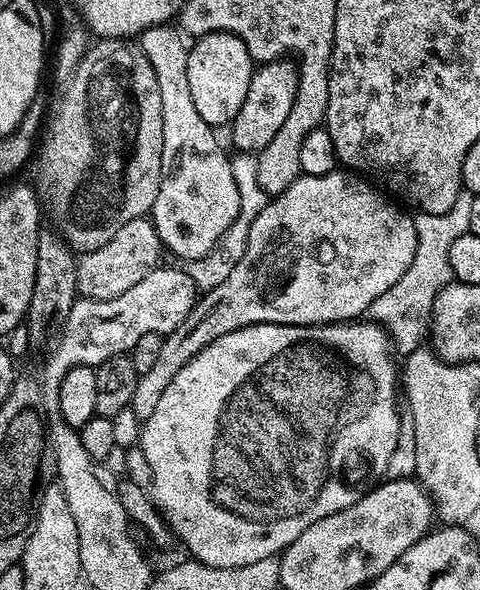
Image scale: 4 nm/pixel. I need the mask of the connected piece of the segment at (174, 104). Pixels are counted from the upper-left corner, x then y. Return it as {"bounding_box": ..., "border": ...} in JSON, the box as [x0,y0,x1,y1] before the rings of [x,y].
{"bounding_box":[140,26,240,262],"border":[[[159,26],[141,33],[140,51],[148,58],[152,70],[156,70],[156,86],[160,86],[160,114],[164,118],[164,150],[162,151],[162,181],[152,209],[152,219],[163,249],[185,262],[204,258],[218,245],[220,238],[236,222],[240,210],[240,190],[234,177],[234,164],[226,157],[215,129],[196,111],[192,102],[192,90],[188,90],[188,44],[177,27]]]}

